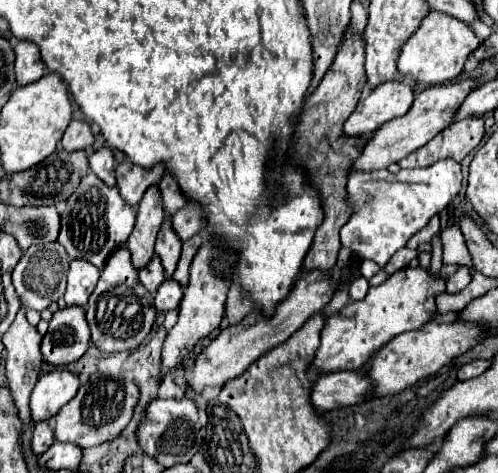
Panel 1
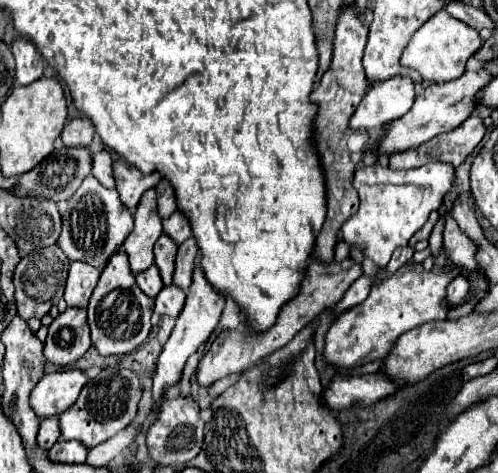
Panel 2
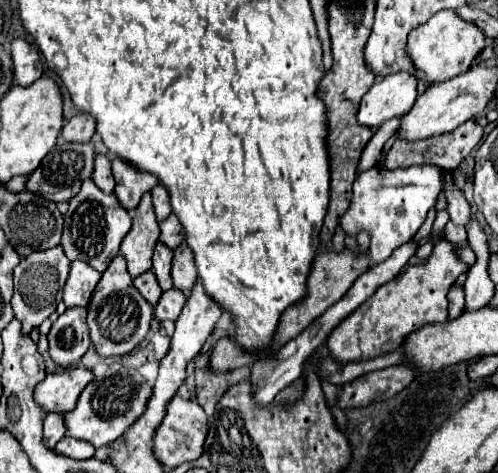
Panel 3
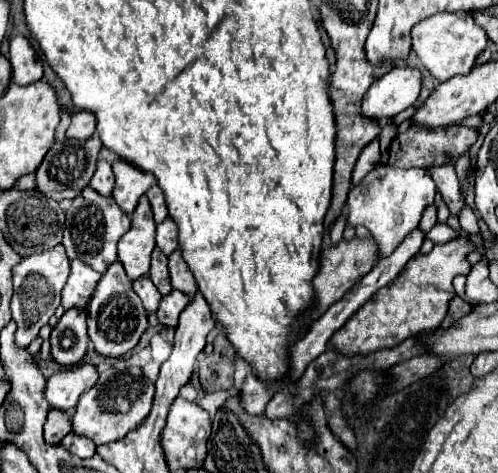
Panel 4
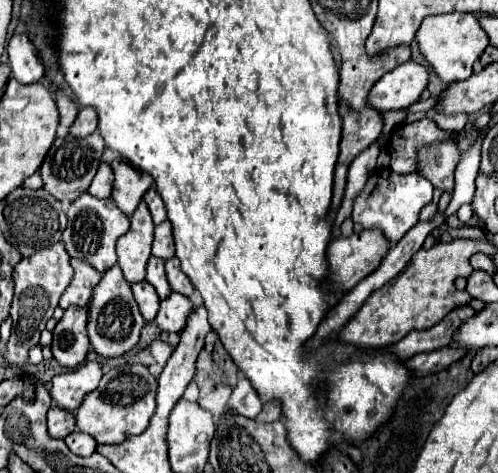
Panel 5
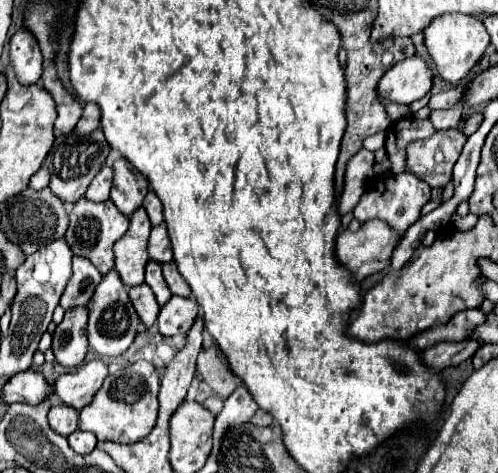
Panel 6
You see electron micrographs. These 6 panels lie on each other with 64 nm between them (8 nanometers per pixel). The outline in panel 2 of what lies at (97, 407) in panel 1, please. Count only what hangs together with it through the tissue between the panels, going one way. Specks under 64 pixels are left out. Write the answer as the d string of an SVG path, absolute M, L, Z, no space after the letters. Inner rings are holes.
M104 368L96 378L92 378L92 386L86 384L82 388L76 404L58 416L62 438L78 440L88 448L94 448L106 442L108 438L124 430L134 420L140 398L142 398L142 382L136 372L126 368L118 368L118 370ZM120 394L122 394L122 400L120 400Z

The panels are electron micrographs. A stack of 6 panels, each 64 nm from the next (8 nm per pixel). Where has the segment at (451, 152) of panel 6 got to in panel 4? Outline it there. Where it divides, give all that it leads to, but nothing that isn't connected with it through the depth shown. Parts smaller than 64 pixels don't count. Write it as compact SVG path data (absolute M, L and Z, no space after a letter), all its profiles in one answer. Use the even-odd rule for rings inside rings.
M446 162L440 166L428 166L428 172L430 172L436 188L442 192L442 198L448 204L450 212L454 216L458 216L458 212L464 206L464 200L460 198L460 184L458 184L458 176L454 172L454 164Z

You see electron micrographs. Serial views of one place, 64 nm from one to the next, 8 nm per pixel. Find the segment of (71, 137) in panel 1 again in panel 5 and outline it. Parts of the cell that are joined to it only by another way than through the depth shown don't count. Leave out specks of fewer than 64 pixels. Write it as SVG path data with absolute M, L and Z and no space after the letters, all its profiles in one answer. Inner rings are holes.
M82 108L76 122L72 124L70 128L70 134L76 136L76 138L84 138L84 136L90 136L94 130L98 128L98 116L96 116L96 110L94 108Z

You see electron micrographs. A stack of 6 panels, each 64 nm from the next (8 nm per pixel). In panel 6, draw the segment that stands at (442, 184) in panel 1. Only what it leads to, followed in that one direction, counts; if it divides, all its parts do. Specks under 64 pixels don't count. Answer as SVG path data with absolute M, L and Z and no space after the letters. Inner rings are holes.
M386 174L382 178L378 178L360 198L360 202L354 208L354 218L360 222L368 222L374 218L380 218L384 222L388 222L398 234L404 234L408 230L408 226L412 226L418 216L422 206L430 200L430 186L424 184L422 180L418 180L412 174Z

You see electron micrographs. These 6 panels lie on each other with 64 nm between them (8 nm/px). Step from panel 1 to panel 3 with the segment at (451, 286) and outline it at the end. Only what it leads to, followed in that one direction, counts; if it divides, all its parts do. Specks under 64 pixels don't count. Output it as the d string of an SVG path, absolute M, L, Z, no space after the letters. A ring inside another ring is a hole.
M452 286L450 294L448 294L448 302L450 302L448 320L456 320L464 312L464 288Z

